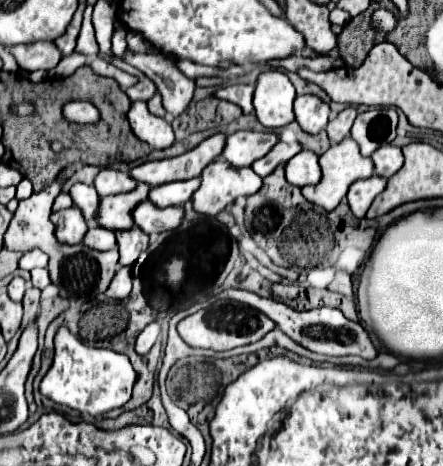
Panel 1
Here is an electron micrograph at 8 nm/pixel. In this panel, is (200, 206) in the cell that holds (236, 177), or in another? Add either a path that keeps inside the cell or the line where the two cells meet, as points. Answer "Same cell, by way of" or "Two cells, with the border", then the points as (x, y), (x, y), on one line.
Same cell, by way of (219, 190)

